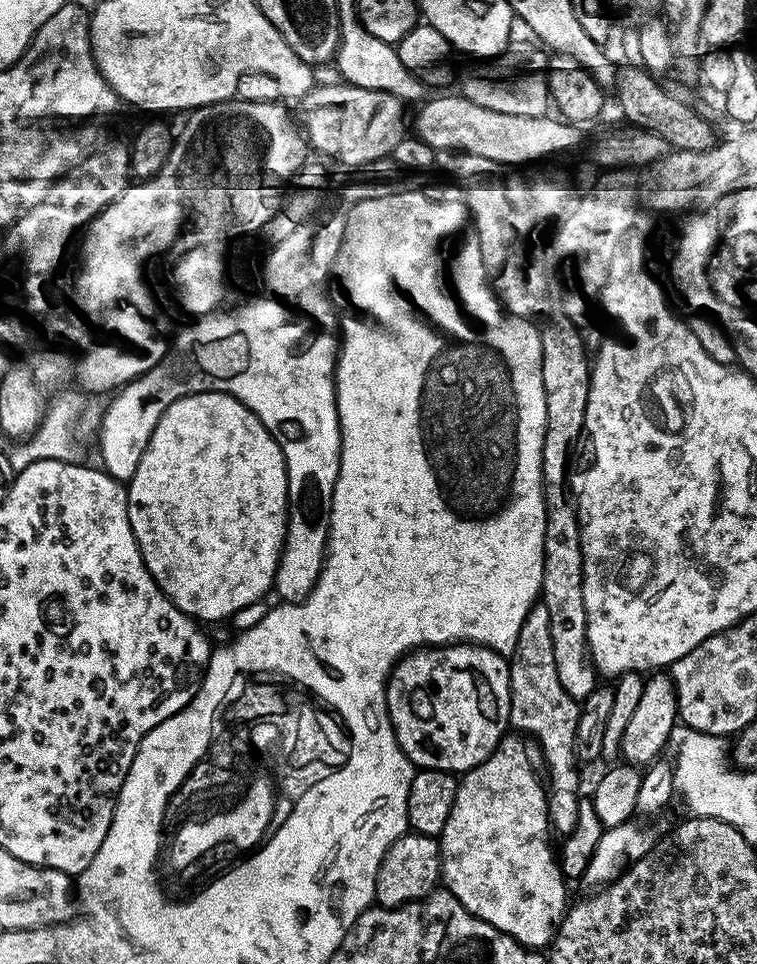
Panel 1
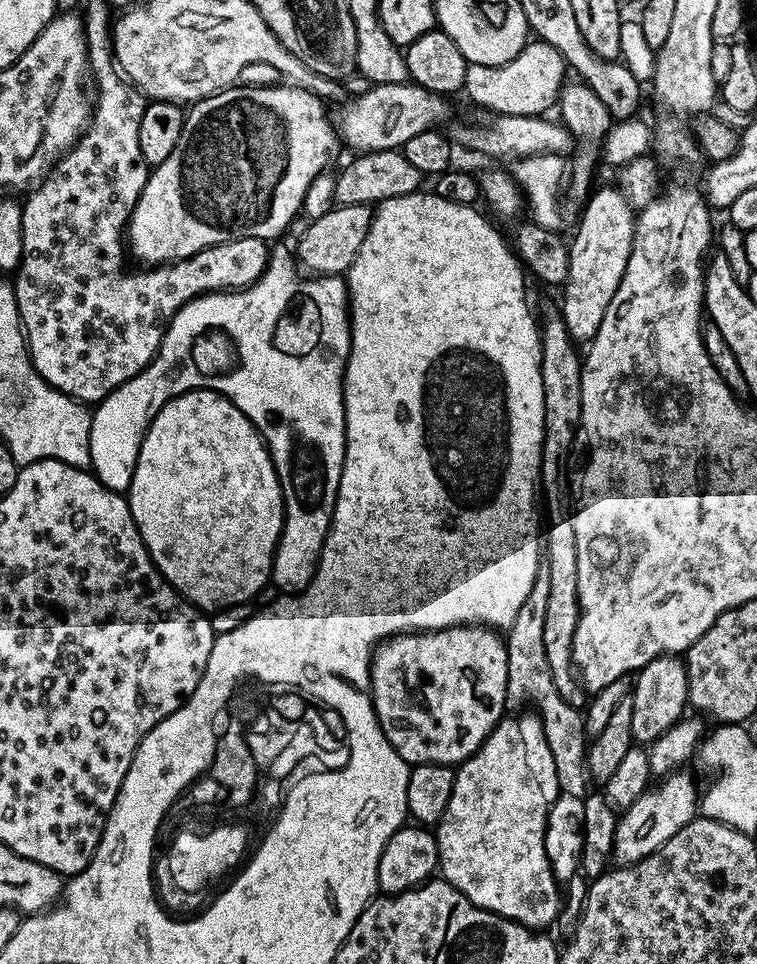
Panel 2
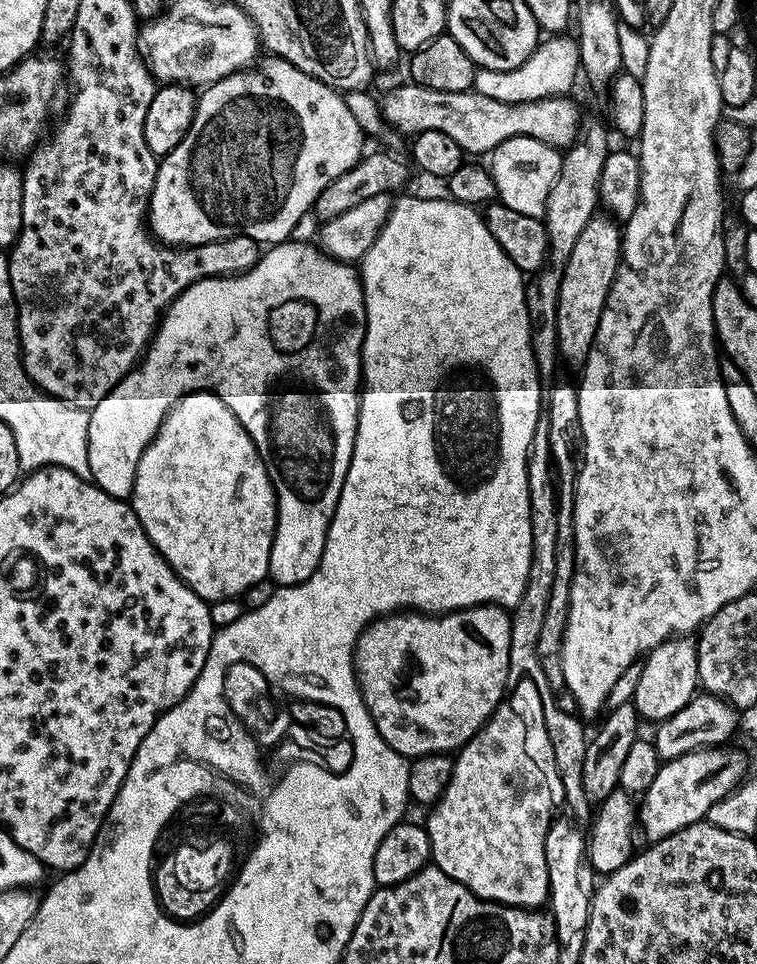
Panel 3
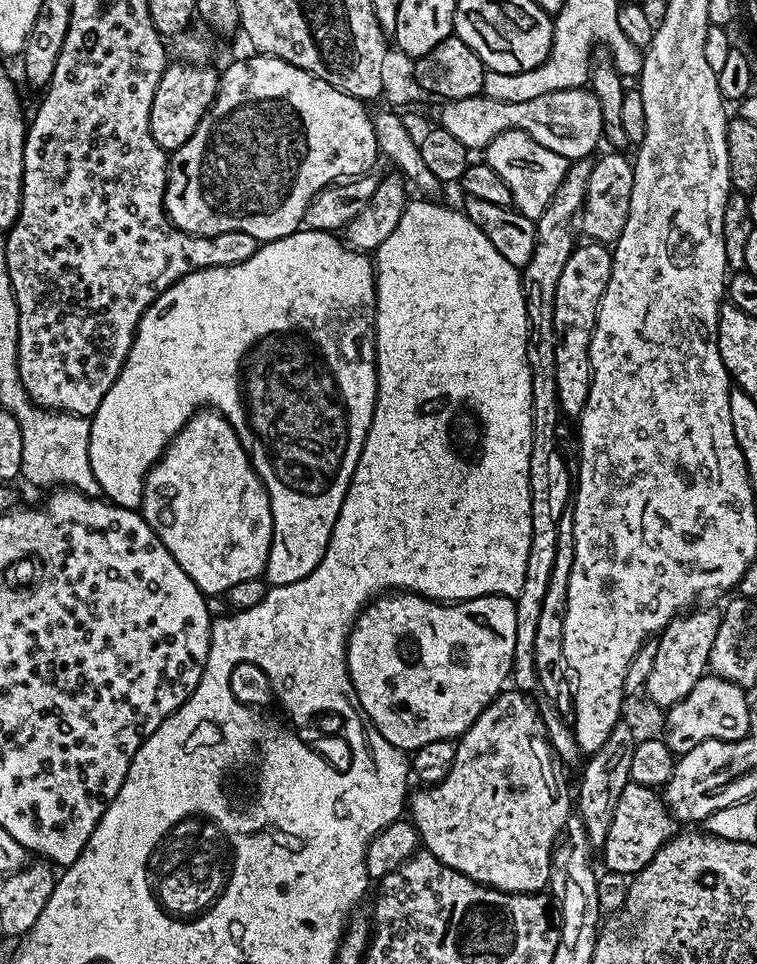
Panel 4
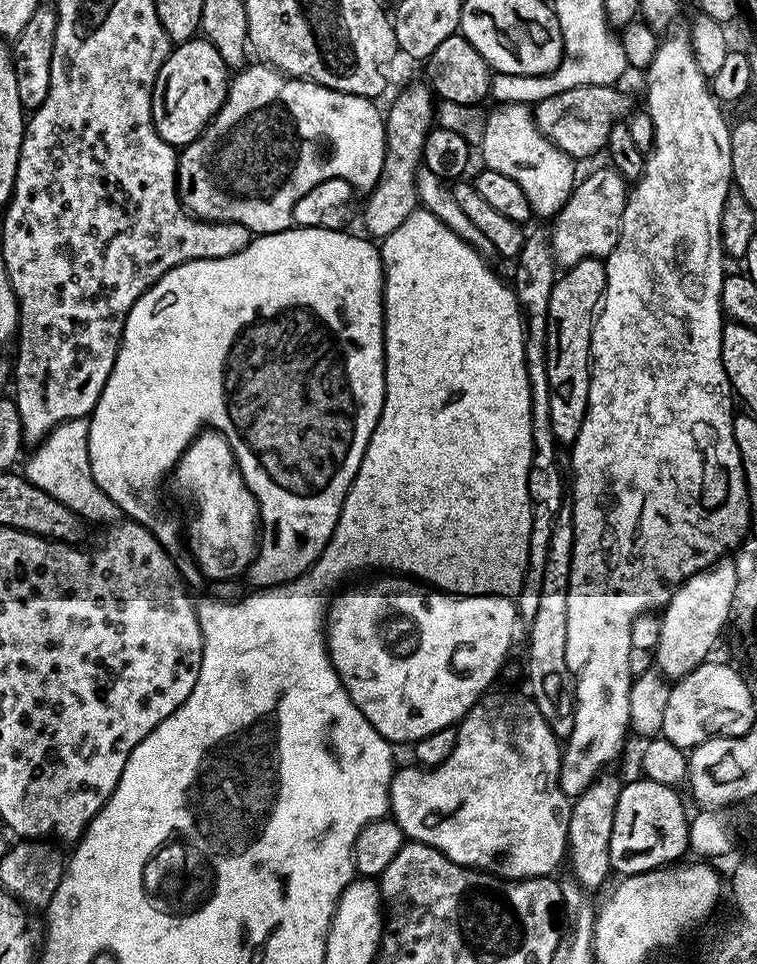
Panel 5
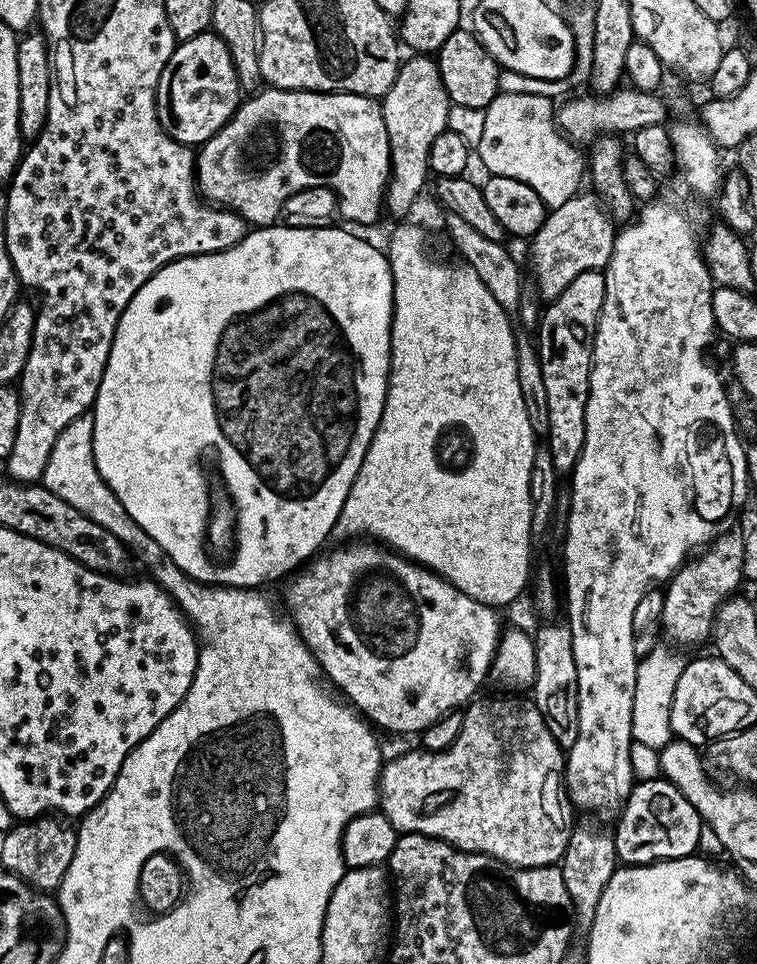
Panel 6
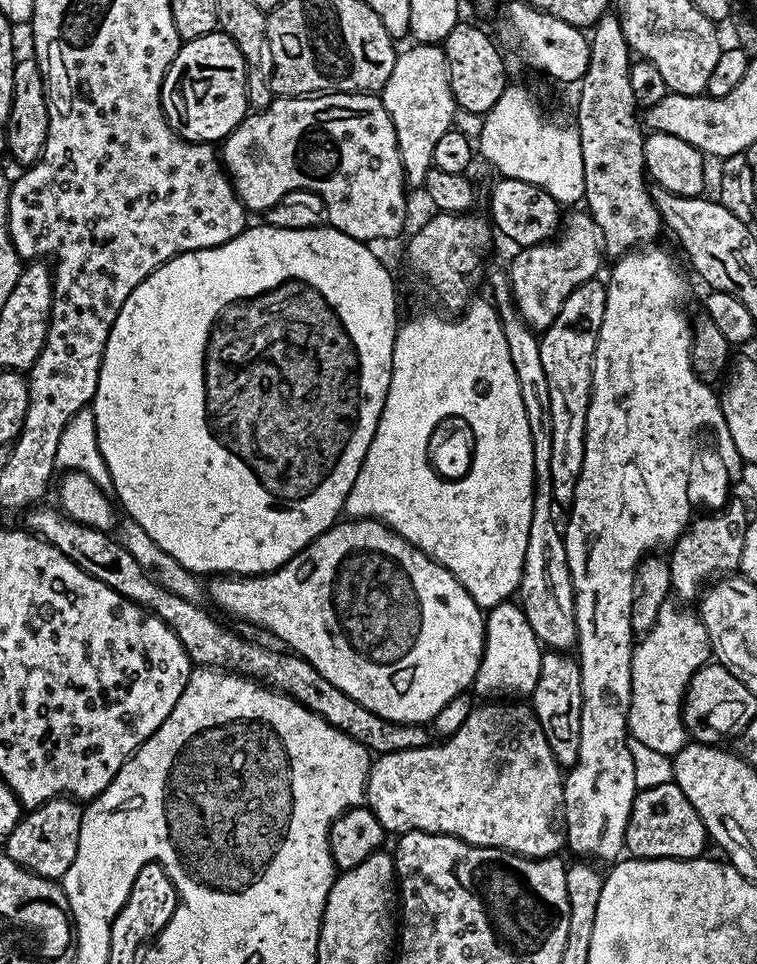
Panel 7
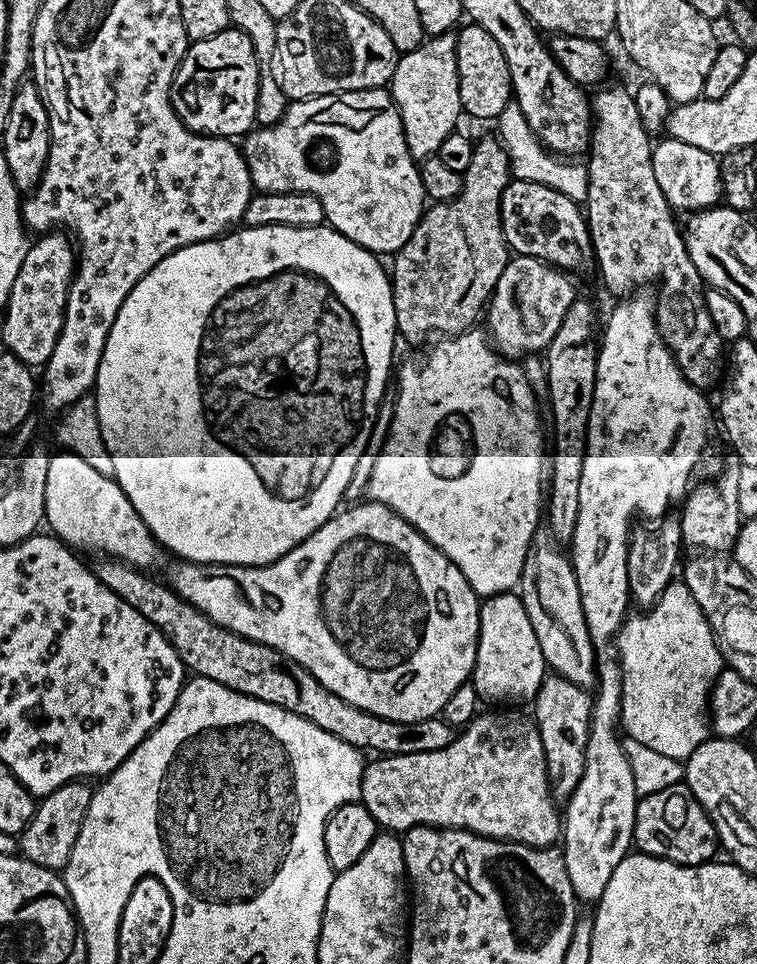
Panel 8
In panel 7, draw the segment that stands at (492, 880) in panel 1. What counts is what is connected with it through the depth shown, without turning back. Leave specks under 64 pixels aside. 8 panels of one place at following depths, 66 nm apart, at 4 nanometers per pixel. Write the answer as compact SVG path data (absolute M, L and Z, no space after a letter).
M484 702L480 708L473 707L470 718L466 718L466 722L462 722L462 730L458 730L453 736L447 737L443 742L433 742L426 745L425 748L411 748L410 750L398 750L397 752L381 752L371 761L368 770L368 787L366 789L366 804L372 809L372 812L378 818L378 822L384 828L385 833L403 834L405 832L440 832L444 836L457 836L459 840L464 840L467 844L474 846L482 846L483 848L502 848L505 852L516 852L519 856L530 856L539 858L541 856L554 856L559 853L566 844L566 829L564 826L564 776L562 775L562 766L554 758L554 754L550 750L550 742L546 742L546 734L542 730L542 726L538 722L536 713L532 711L527 703L524 704L490 704L494 702Z

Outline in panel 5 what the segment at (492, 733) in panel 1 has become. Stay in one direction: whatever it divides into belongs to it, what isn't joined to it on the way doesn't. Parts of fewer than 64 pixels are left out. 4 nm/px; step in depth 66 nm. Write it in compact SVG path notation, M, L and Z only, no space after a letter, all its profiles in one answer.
M380 574L377 580L369 584L360 584L357 588L345 587L337 591L331 597L326 608L326 639L328 641L328 657L332 665L340 675L340 681L344 683L344 689L350 694L354 706L362 710L362 714L382 734L384 739L393 745L415 745L416 741L426 738L426 734L434 734L434 730L442 730L459 725L460 721L467 716L468 711L480 701L480 697L493 687L496 675L512 648L512 635L518 625L518 608L509 597L506 596L461 596L433 588L415 578L409 578L403 574Z

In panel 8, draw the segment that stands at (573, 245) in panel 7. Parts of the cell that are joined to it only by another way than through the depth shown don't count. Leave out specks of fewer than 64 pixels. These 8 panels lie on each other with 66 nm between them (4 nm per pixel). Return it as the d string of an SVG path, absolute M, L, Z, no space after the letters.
M513 255L509 259L486 305L486 332L492 347L501 356L524 358L547 349L554 334L558 334L558 326L562 326L562 318L566 318L566 310L570 310L578 298L578 292L568 276L571 275L567 271L538 258Z

